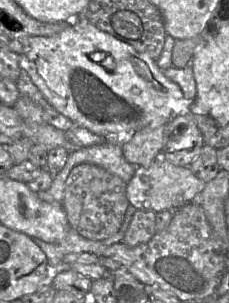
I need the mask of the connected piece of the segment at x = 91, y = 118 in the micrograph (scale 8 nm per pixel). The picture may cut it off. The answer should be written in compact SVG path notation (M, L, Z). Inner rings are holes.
M72 23L50 37L32 36L22 40L22 46L21 69L27 72L44 98L76 126L85 128L108 142L122 146L145 127L166 125L174 117L189 113L191 101L184 97L176 83L164 76L155 60L91 23ZM108 57L114 60L113 70L107 70L102 65L102 61Z

